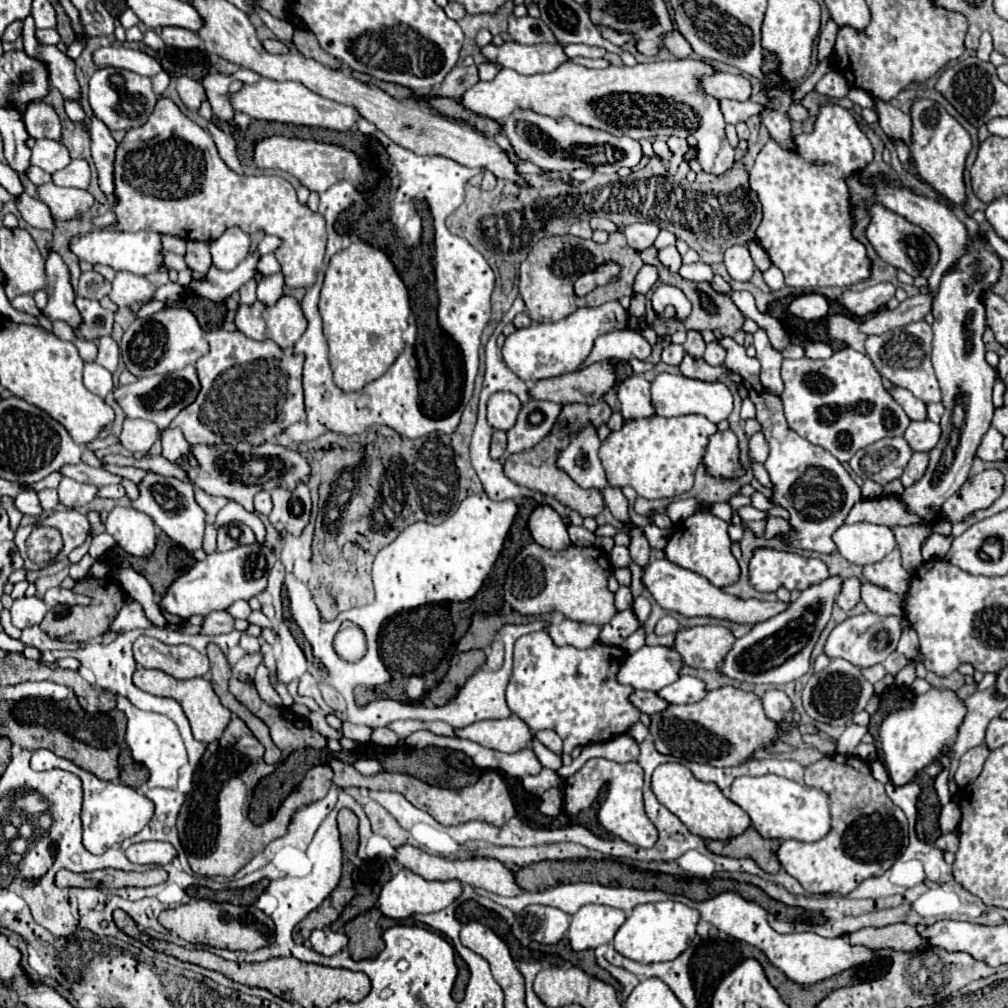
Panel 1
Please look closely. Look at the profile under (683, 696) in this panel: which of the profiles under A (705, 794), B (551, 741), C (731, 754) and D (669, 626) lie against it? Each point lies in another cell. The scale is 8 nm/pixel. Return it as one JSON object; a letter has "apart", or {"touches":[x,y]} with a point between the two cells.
{"A":"apart","B":"apart","C":{"touches":[688,703]},"D":"apart"}

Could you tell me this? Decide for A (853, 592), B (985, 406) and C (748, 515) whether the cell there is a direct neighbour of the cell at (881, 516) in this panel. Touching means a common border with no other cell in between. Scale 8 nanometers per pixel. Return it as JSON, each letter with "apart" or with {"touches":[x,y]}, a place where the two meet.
{"A":"apart","B":{"touches":[907,510]},"C":"apart"}

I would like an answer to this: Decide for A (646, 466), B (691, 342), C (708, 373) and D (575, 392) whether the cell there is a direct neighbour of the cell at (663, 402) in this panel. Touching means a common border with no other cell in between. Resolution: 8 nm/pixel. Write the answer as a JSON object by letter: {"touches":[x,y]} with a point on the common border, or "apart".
{"A":{"touches":[687,414]},"B":"apart","C":{"touches":[699,379]},"D":"apart"}

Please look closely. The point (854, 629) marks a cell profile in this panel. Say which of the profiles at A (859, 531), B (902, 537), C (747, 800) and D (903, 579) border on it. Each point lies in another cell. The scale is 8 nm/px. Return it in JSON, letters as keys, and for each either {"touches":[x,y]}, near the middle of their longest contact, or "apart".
{"A":"apart","B":"apart","C":"apart","D":"apart"}

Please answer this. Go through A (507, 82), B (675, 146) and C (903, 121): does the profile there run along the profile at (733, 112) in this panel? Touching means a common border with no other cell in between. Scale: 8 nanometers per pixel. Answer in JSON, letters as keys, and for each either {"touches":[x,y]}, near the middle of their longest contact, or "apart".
{"A":{"touches":[722,112]},"B":"apart","C":"apart"}

